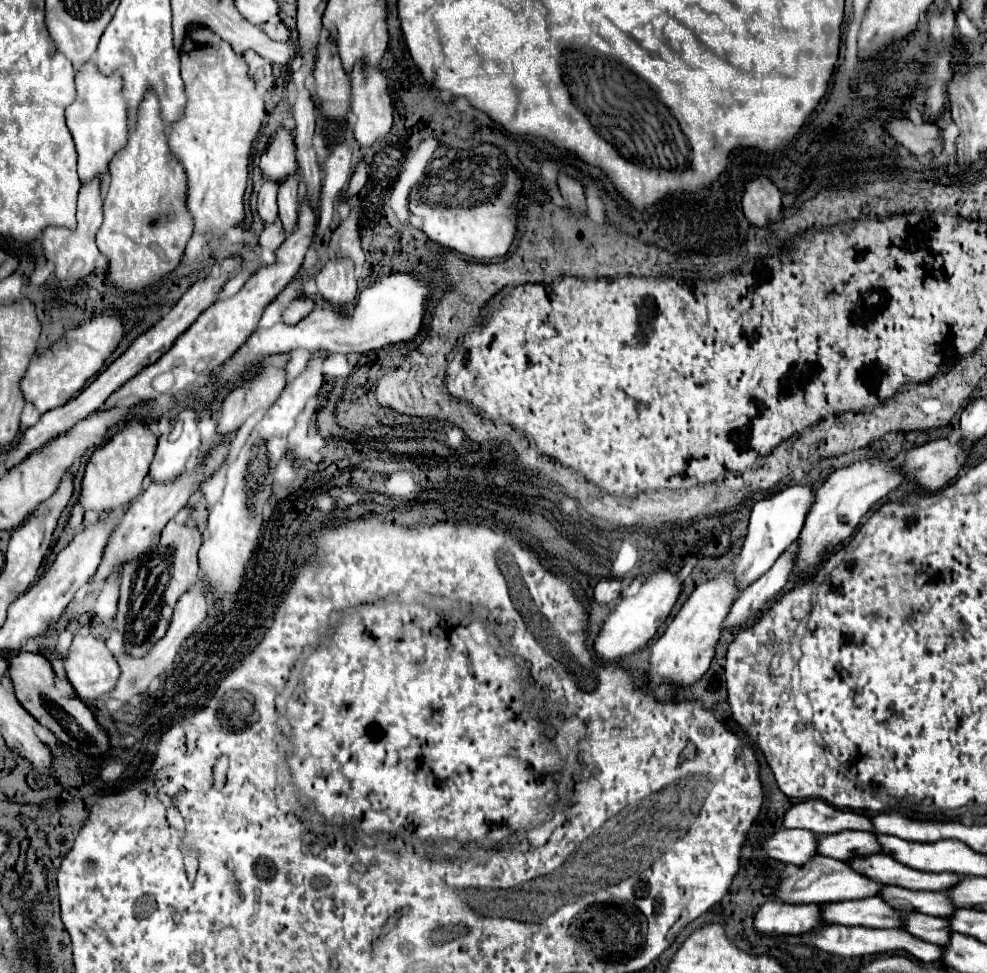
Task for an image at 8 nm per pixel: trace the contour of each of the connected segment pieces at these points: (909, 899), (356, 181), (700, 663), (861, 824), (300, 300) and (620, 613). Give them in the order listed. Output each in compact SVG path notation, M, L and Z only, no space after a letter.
M886 886L880 896L900 912L920 912L928 916L948 918L952 910L956 910L952 908L952 904L948 904L948 896L944 896L944 892L916 892L898 886Z
M360 160L356 166L354 166L354 172L352 172L352 178L350 178L350 184L344 192L344 200L350 200L352 196L356 196L366 184L366 162Z
M732 570L718 574L714 580L704 582L692 592L692 596L684 602L684 606L680 608L676 618L670 622L666 632L652 644L652 652L650 652L652 684L670 682L680 686L690 686L706 674L714 658L714 648L722 632L722 622L730 612L730 604L738 598L738 592L740 588L734 580Z
M806 800L794 804L784 816L786 828L806 828L820 836L836 834L844 830L866 830L872 832L872 820L852 810L832 808L824 800Z
M298 296L294 298L282 312L282 320L286 324L298 324L304 316L308 316L314 310L314 300L306 298L306 296Z
M676 572L650 574L636 596L622 598L622 602L618 602L614 606L614 610L610 612L608 620L604 622L600 634L594 642L594 650L596 650L598 658L612 662L612 660L620 660L620 658L636 652L638 648L646 646L646 642L654 638L658 626L670 616L680 592L682 592L682 580L678 578Z

